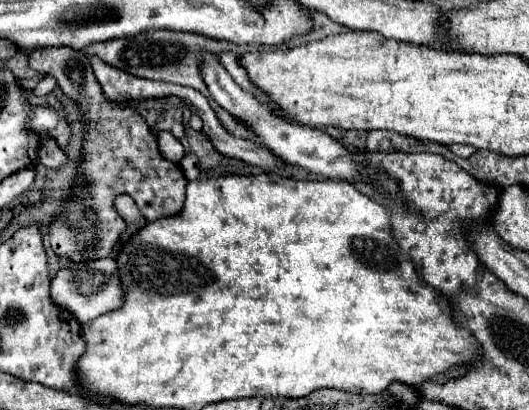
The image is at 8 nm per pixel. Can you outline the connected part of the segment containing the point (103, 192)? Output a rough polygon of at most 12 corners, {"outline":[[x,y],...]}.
{"outline":[[73,47],[29,51],[81,105],[87,155],[51,249],[109,257],[131,195],[145,219],[179,213],[181,167],[131,107],[115,109]]}

